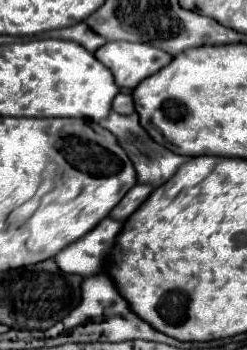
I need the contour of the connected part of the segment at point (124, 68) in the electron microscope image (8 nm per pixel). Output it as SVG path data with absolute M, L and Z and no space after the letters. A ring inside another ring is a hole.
M107 42L95 50L95 58L111 70L119 88L135 88L141 80L171 62L171 56L149 44Z

